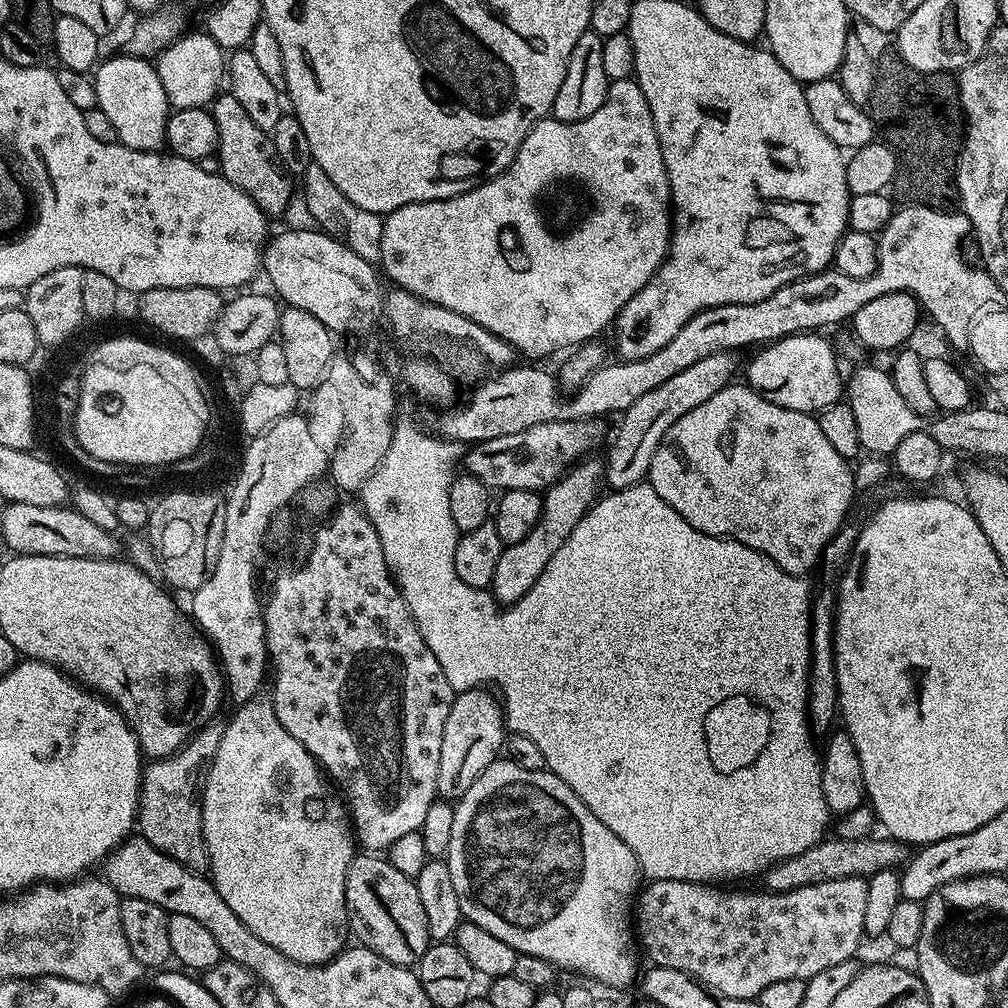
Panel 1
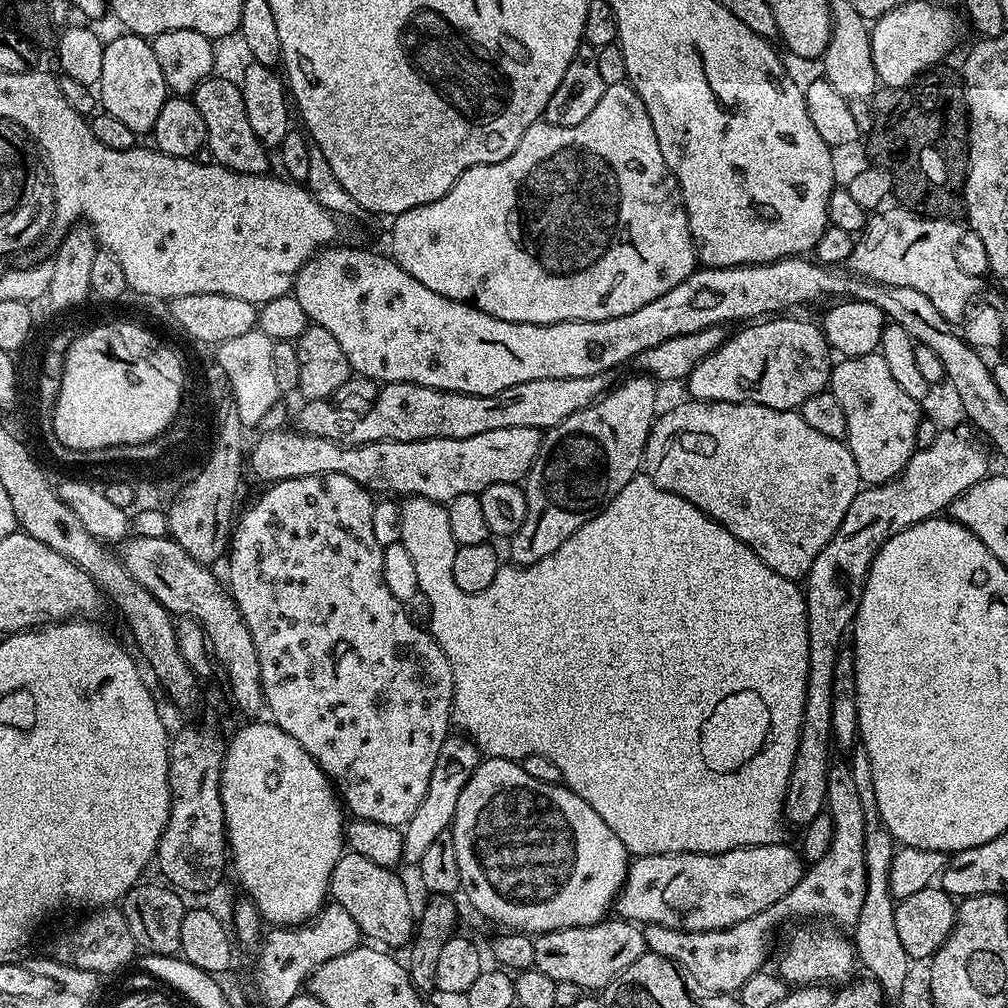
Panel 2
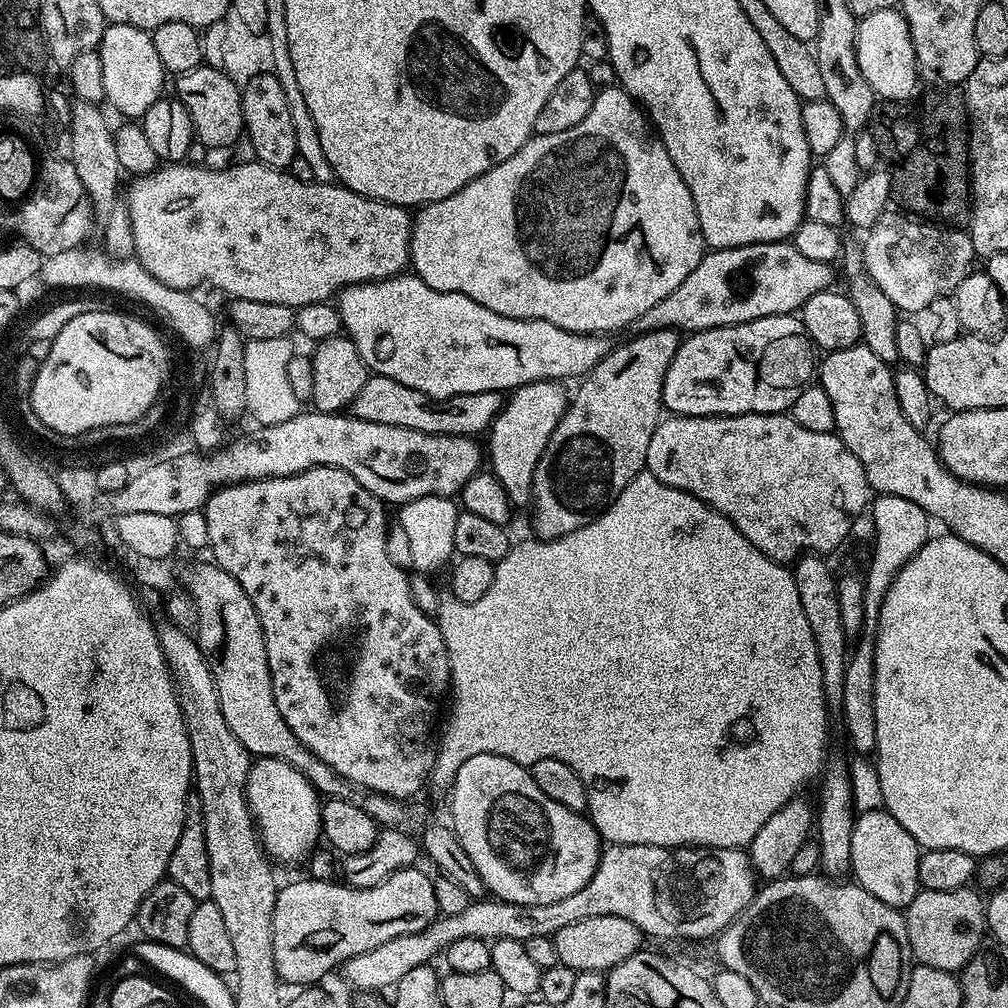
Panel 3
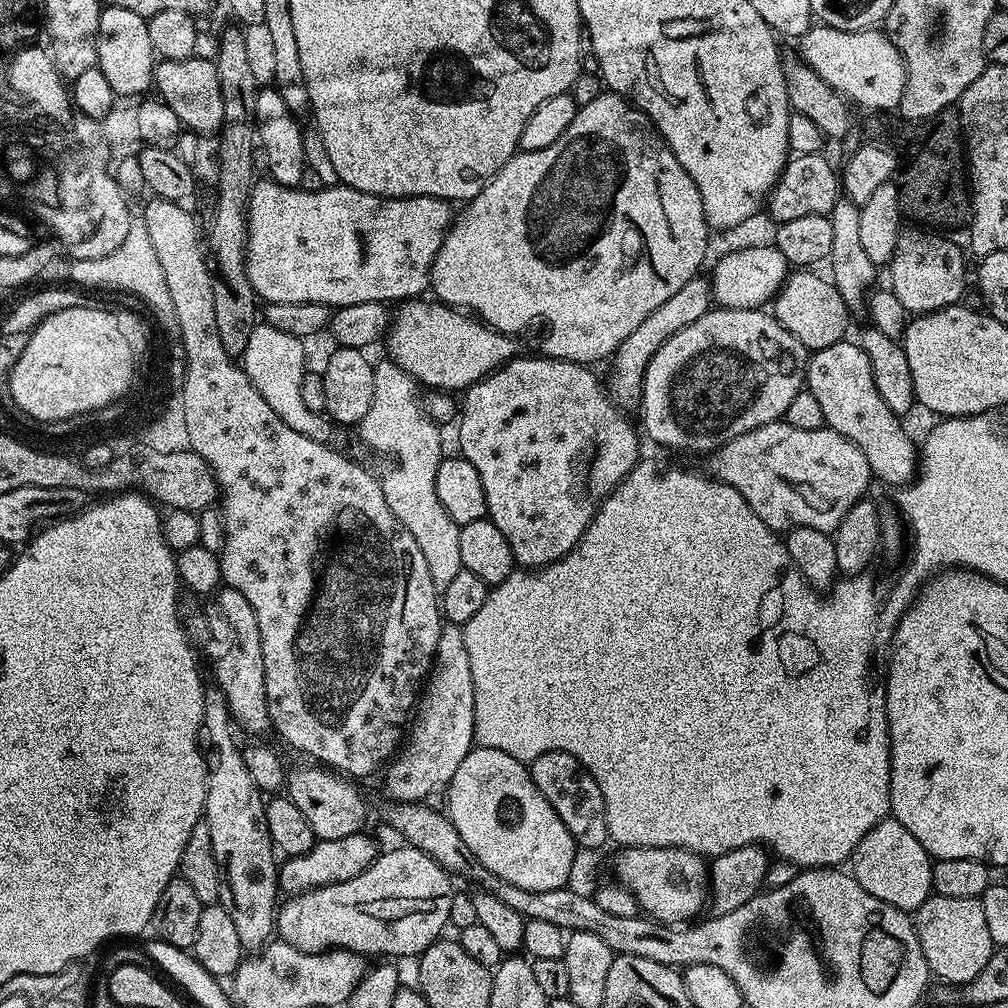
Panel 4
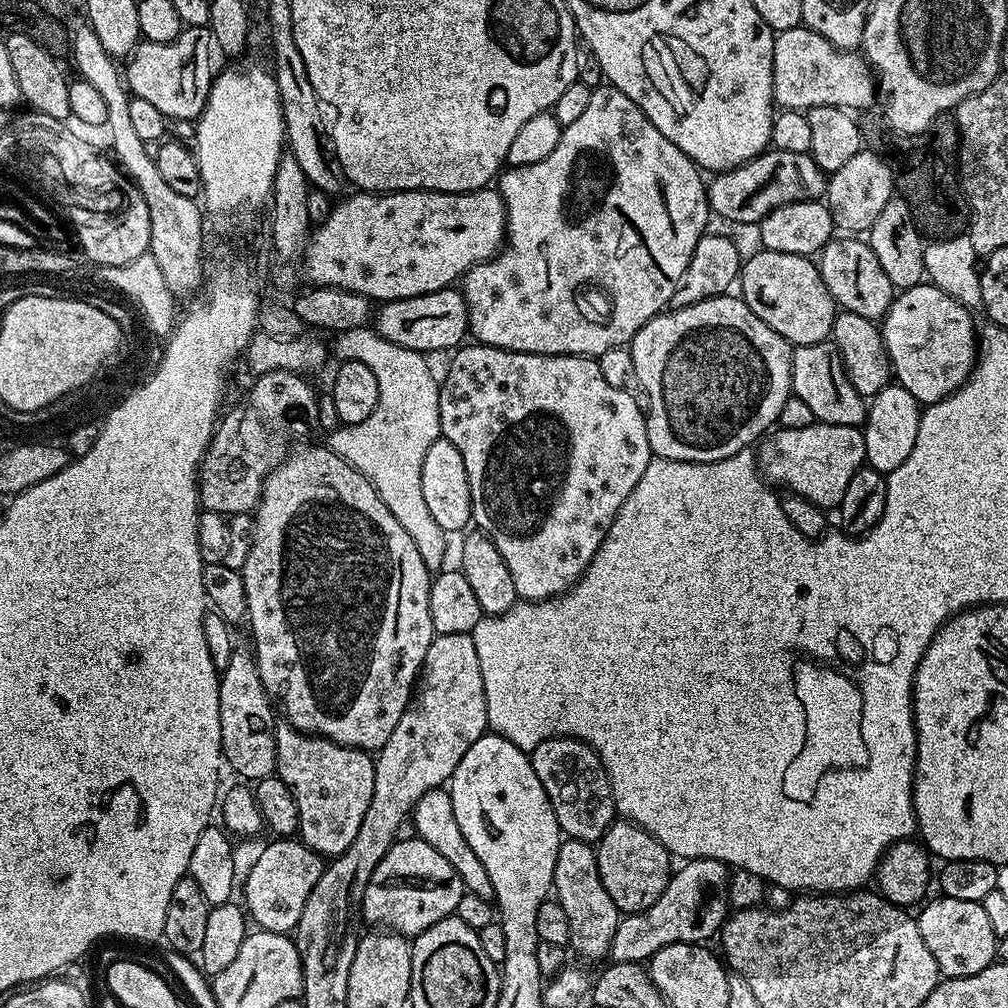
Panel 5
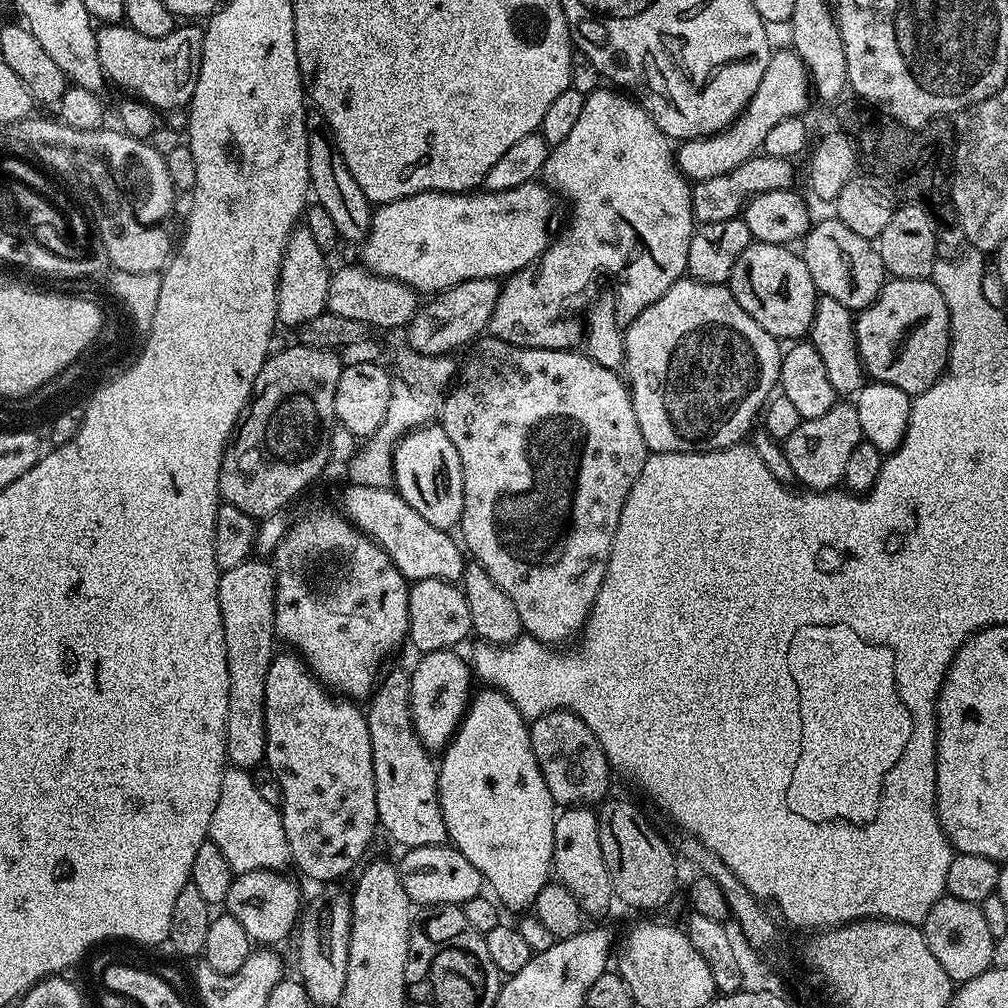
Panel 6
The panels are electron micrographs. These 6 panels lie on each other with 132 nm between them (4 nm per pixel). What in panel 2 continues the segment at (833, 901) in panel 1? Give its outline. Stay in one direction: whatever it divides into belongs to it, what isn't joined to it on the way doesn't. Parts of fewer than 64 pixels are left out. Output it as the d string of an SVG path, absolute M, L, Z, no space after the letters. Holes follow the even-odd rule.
M833 763L828 769L826 813L833 820L834 826L830 848L820 861L805 871L798 886L794 886L786 898L774 902L774 906L762 910L762 914L754 914L754 918L746 918L746 922L738 922L722 930L687 932L674 930L670 926L647 925L643 929L647 951L675 962L686 973L687 979L703 991L736 994L739 993L742 982L750 978L750 974L765 967L764 959L768 956L772 931L783 920L788 920L791 916L813 916L816 919L813 921L816 922L833 920L838 924L836 926L844 930L855 926L858 914L862 914L862 902L866 902L866 825L861 799L858 798L857 787L854 786L847 763Z

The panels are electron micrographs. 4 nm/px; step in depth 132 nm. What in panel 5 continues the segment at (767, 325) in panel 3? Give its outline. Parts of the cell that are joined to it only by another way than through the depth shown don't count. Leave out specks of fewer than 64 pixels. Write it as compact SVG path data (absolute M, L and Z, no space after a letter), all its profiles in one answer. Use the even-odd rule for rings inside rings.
M736 294L661 312L636 332L631 348L632 368L648 395L646 419L652 454L662 460L705 464L745 451L779 421L782 405L792 395L793 345L770 330Z

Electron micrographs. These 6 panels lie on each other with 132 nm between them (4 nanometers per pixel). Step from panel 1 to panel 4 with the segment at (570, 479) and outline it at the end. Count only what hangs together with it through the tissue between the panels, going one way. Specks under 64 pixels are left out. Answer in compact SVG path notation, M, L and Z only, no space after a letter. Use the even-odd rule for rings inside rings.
M700 274L693 276L690 282L686 282L686 286L682 286L682 290L678 290L678 294L666 298L666 302L662 302L662 306L658 306L654 314L649 314L638 325L638 330L634 330L634 334L630 334L630 338L626 338L626 342L622 342L622 346L616 348L610 360L610 365L612 364L610 392L621 409L629 410L628 408L634 407L635 404L637 407L641 403L644 394L644 375L650 358L654 358L658 346L662 346L662 342L678 334L678 330L690 326L690 322L698 322L698 318L702 318L702 314L706 314L713 307L712 285L702 277Z

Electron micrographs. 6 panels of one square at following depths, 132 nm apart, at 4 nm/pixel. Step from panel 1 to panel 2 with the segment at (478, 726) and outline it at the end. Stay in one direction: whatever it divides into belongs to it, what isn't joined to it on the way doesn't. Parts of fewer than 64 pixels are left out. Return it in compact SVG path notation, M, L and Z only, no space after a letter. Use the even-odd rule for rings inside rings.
M463 734L449 735L444 741L442 750L438 754L438 762L434 762L434 774L430 774L430 786L414 814L403 825L404 833L404 859L405 865L419 865L422 854L426 854L427 848L433 844L438 834L449 831L452 819L458 810L458 794L470 782L474 770L480 765L482 753L476 744Z

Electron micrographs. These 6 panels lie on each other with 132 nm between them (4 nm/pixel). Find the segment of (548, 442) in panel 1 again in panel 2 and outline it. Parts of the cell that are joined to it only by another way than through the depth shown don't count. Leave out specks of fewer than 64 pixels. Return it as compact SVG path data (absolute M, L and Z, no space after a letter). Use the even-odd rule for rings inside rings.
M510 426L474 434L474 438L426 438L398 442L379 440L369 444L345 446L332 440L307 436L299 430L264 432L261 440L251 445L246 468L264 482L346 474L373 494L404 492L425 496L428 500L447 502L458 494L479 494L494 482L520 484L528 475L540 449L541 429L530 426Z

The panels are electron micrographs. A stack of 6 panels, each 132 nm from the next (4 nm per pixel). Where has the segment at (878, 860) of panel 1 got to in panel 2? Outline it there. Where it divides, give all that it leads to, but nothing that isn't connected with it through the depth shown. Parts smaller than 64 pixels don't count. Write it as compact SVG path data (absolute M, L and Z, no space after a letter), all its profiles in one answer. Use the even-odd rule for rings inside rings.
M783 842L755 844L752 848L735 848L729 852L671 852L638 856L629 863L628 876L614 901L614 912L619 919L644 926L657 924L687 932L722 930L746 922L746 918L754 918L754 914L762 914L762 910L786 898L786 894L798 886L805 871L801 853L795 847L787 848Z

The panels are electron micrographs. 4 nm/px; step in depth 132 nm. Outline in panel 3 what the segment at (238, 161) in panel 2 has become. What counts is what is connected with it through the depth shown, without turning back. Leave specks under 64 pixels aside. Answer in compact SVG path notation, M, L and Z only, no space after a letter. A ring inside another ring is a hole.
M201 66L189 72L179 73L175 77L175 99L186 106L190 114L195 139L202 141L209 150L224 148L245 135L244 115L240 101L241 85L235 84L218 67Z

